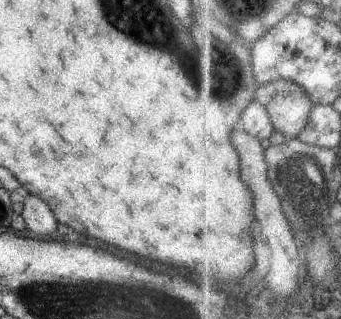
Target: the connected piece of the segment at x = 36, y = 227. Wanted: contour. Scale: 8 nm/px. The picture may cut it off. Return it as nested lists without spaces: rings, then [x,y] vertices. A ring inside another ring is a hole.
[[[28,192],[24,193],[23,210],[21,216],[25,220],[26,227],[30,232],[34,232],[41,239],[49,238],[57,230],[58,220],[54,218],[54,212],[46,202],[38,196]]]

